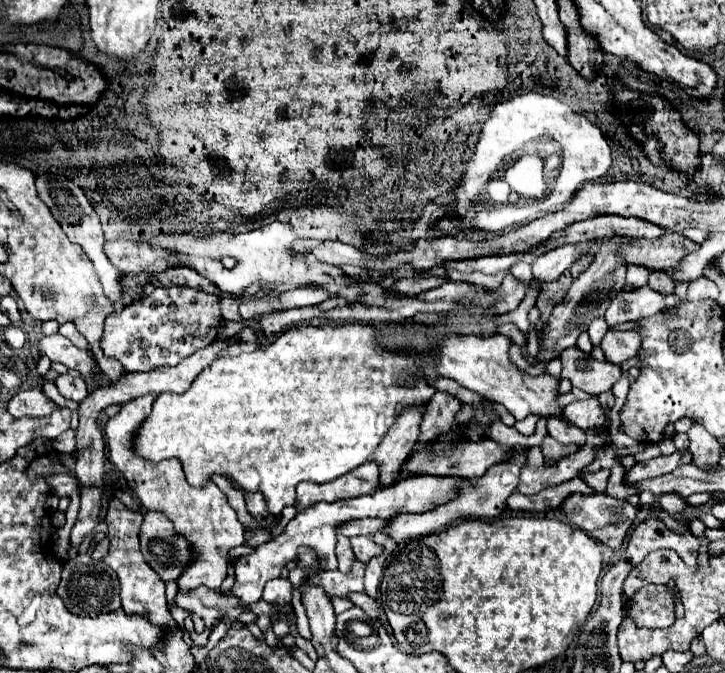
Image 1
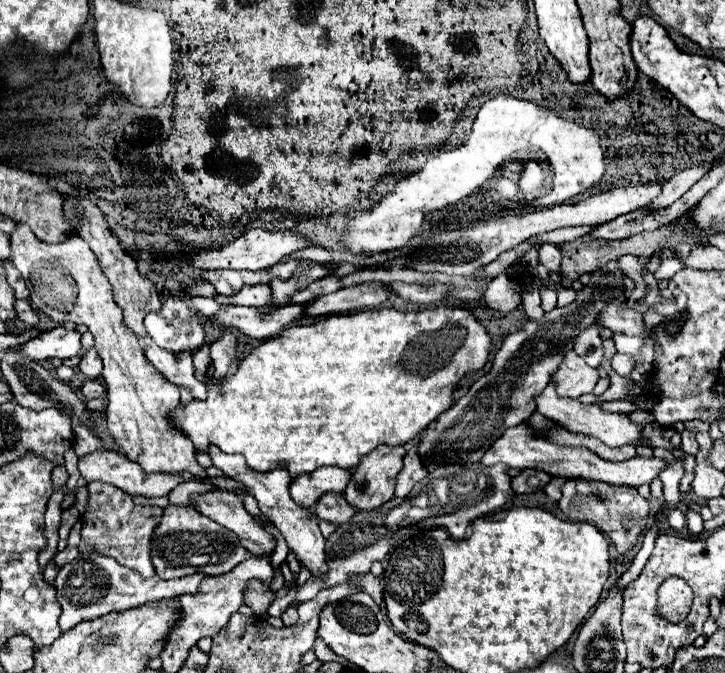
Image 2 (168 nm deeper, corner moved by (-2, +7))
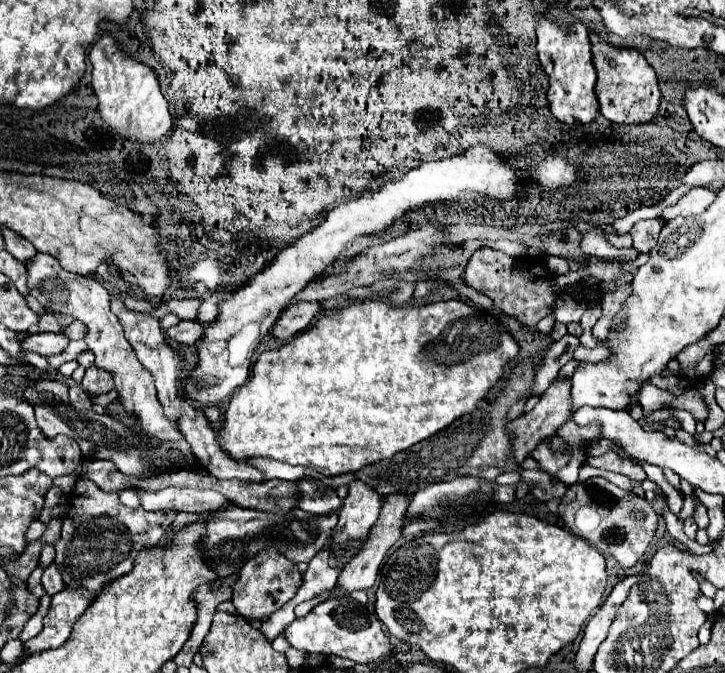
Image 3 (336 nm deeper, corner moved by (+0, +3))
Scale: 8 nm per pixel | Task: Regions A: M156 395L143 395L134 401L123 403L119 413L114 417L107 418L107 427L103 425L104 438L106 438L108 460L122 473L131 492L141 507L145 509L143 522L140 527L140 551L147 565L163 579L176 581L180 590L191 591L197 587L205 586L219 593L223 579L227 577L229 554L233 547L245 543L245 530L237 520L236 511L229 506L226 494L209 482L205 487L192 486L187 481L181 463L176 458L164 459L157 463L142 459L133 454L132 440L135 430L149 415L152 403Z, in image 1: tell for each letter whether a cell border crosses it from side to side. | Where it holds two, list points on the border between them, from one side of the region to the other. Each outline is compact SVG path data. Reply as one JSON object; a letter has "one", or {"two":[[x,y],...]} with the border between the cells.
{"A":{"two":[[146,512],[160,511],[187,543],[191,557],[176,580]]}}

